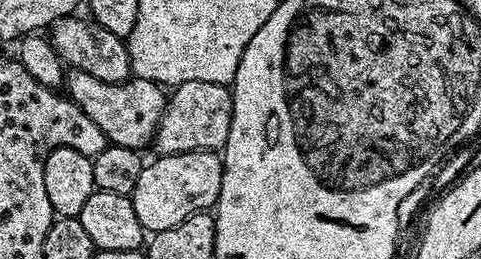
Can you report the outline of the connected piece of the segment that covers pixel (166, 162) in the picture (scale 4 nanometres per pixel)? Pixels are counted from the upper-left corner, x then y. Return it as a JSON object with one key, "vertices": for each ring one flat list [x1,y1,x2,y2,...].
{"vertices":[[193,151,175,155,158,155,143,166,136,189,129,196,140,217,143,232,153,233,178,227,180,221,198,211,210,211,220,197,222,155,216,151]]}

